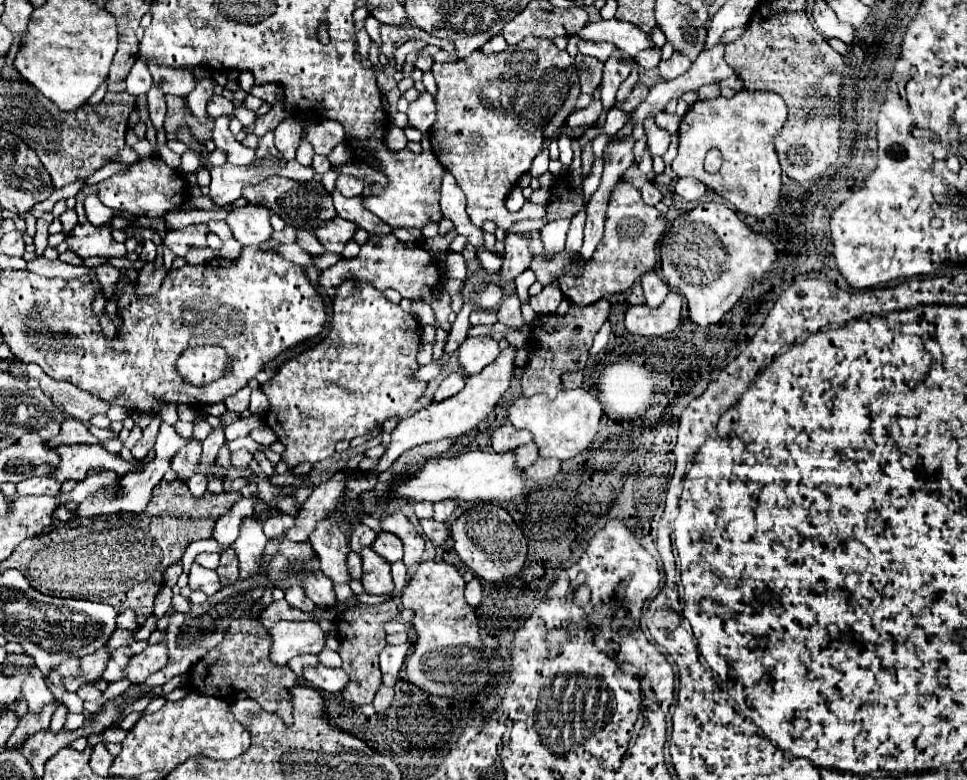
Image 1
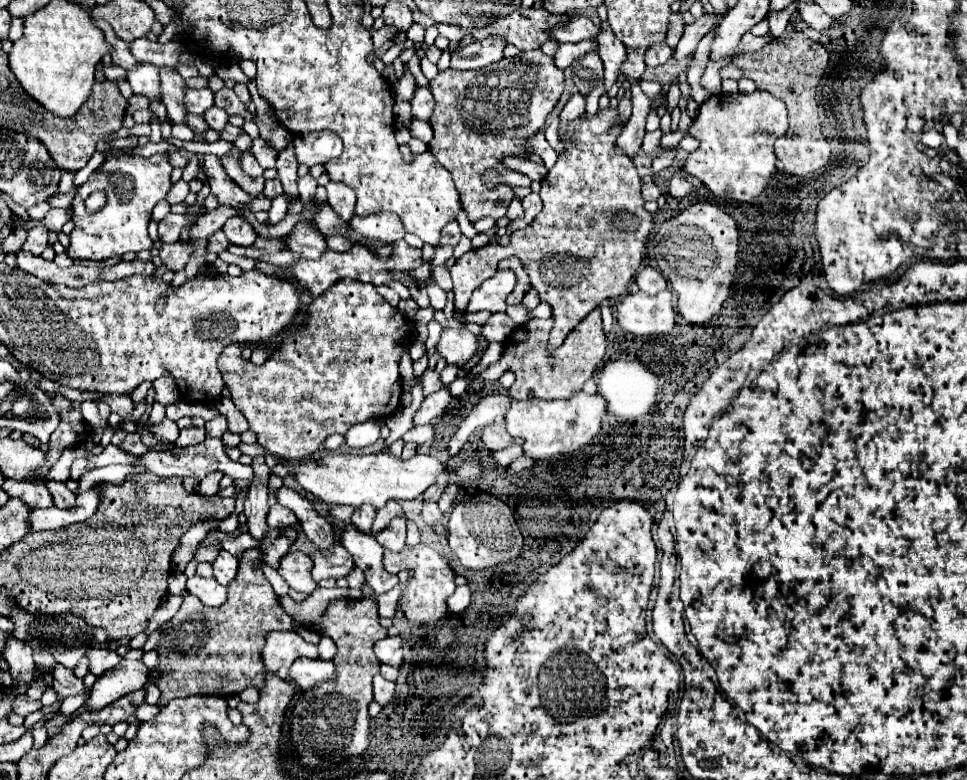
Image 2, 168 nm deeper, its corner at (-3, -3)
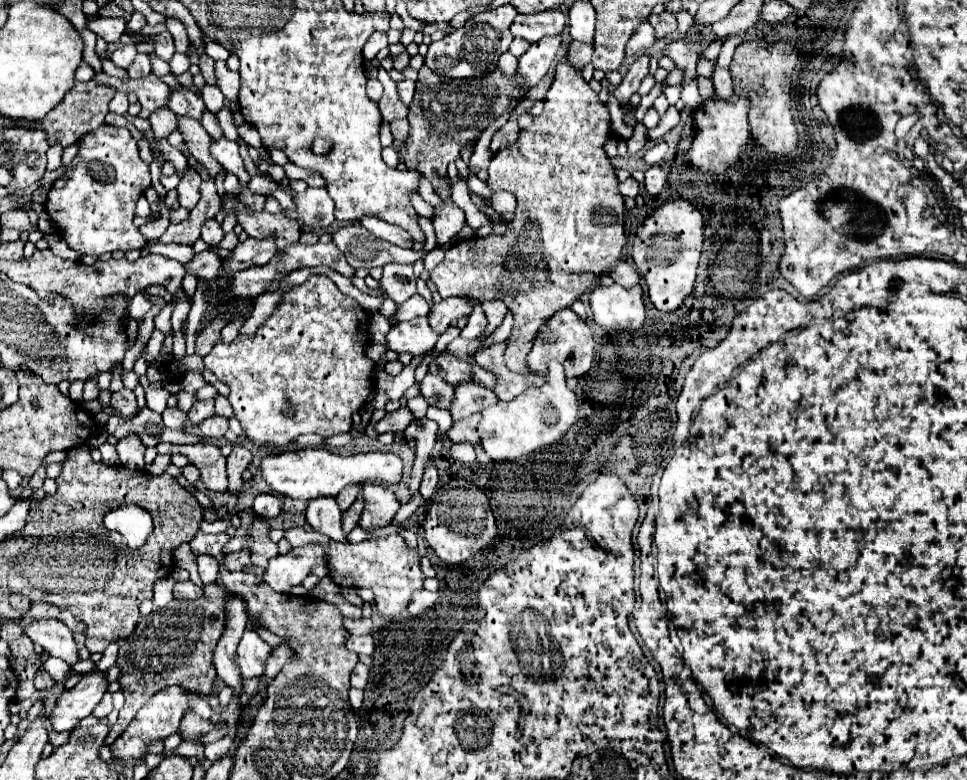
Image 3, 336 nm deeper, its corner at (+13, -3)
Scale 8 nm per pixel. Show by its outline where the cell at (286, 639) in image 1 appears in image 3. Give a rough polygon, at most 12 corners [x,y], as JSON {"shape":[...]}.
{"shape":[[246,630],[238,644],[244,678],[262,676],[272,646]]}

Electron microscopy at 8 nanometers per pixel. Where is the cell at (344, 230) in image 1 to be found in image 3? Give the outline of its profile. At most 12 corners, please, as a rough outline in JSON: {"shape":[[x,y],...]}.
{"shape":[[276,236],[238,242],[224,272],[264,266],[278,252]]}

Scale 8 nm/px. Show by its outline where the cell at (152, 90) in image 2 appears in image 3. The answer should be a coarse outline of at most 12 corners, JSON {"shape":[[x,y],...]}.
{"shape":[[134,46],[112,52],[114,66],[128,70],[136,54]]}

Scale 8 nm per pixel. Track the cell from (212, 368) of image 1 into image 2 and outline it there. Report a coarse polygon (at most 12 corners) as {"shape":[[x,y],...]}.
{"shape":[[344,278],[262,366],[218,358],[292,462],[398,410],[412,324]]}

